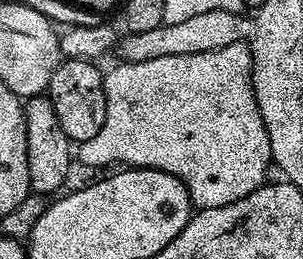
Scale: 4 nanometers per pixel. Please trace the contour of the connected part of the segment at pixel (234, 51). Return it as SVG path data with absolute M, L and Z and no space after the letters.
M240 41L231 45L225 45L223 49L197 53L196 55L169 55L167 57L153 57L149 61L137 61L136 63L120 62L119 67L109 70L103 77L105 89L105 121L97 133L89 141L78 144L77 159L87 167L107 167L111 162L115 165L132 167L152 167L158 171L164 171L170 175L176 175L187 186L187 192L191 198L191 206L195 209L205 207L220 207L229 205L233 201L241 201L241 197L249 197L257 188L268 182L267 166L272 166L271 146L269 145L269 133L263 124L263 118L257 105L255 90L251 84L251 48L246 42Z

